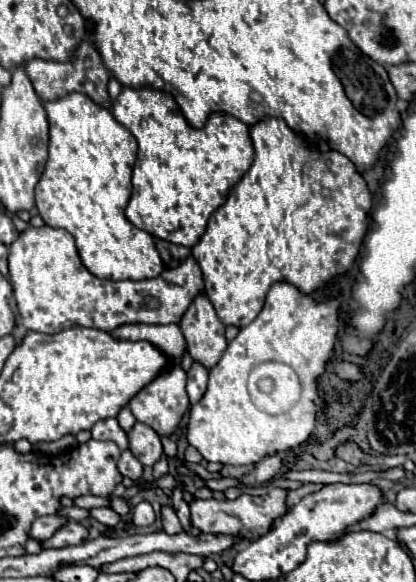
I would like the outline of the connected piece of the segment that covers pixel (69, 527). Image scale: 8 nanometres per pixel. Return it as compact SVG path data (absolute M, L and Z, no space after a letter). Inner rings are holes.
M68 522L66 526L62 526L50 540L44 542L44 548L64 548L64 546L74 546L84 542L84 538L88 536L86 528L78 522Z

